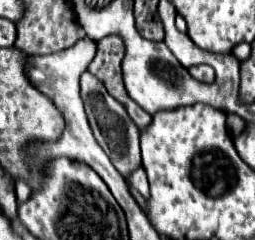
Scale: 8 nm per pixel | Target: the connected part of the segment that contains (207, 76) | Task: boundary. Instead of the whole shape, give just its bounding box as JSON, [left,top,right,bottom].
[189,66,215,84]

